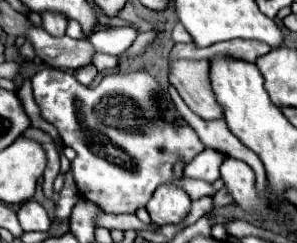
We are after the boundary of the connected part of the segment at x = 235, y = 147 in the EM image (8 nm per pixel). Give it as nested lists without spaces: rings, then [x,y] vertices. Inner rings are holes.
[[[169,85],[167,91],[169,91],[169,97],[171,97],[171,101],[175,103],[175,109],[179,111],[179,115],[197,131],[197,135],[199,135],[199,139],[203,141],[205,147],[211,147],[211,149],[221,151],[221,153],[229,153],[231,157],[245,161],[245,163],[255,171],[257,189],[265,189],[265,187],[267,187],[267,175],[265,175],[265,169],[263,169],[261,159],[259,159],[251,149],[247,149],[247,147],[225,127],[225,121],[223,121],[223,119],[205,121],[205,119],[197,117],[197,115],[185,105],[185,101],[179,97],[179,93],[177,93],[177,89],[175,89],[173,85]]]

